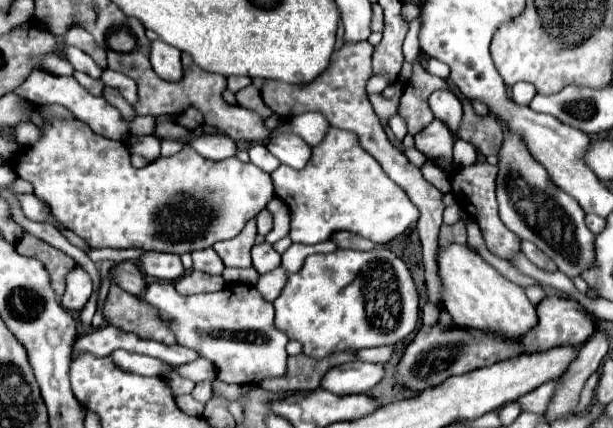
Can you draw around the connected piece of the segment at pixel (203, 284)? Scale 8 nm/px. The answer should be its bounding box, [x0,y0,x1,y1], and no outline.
[175,271,225,295]

